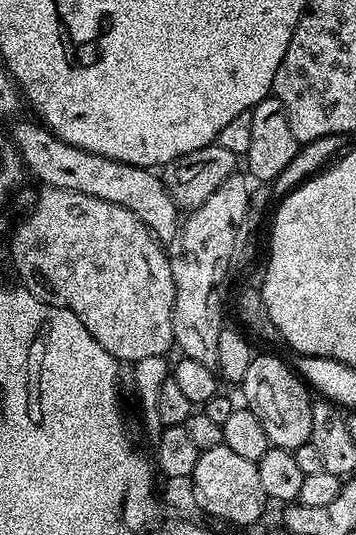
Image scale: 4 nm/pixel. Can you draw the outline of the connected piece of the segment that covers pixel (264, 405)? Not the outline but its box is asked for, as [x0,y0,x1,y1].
[241,356,313,451]

